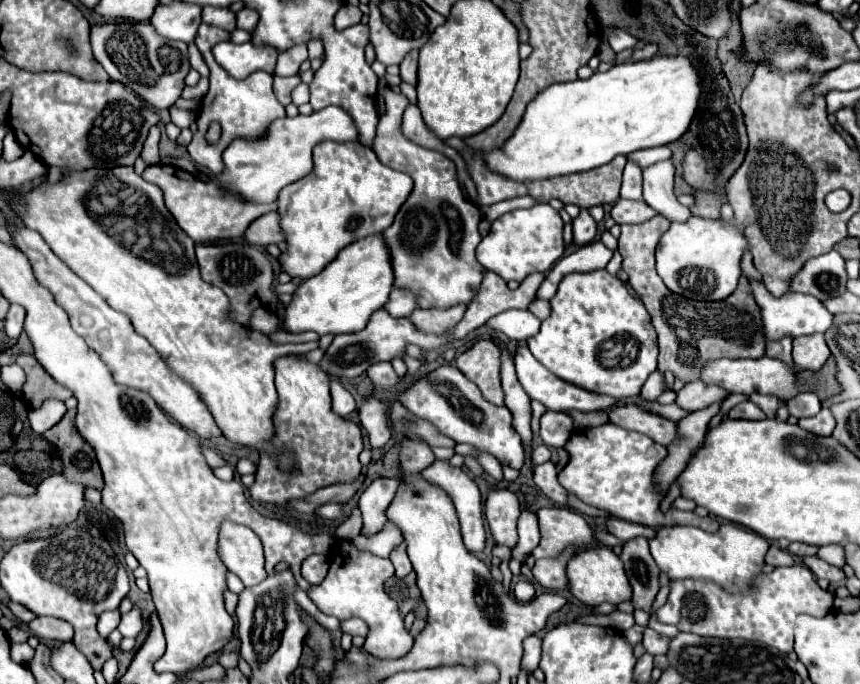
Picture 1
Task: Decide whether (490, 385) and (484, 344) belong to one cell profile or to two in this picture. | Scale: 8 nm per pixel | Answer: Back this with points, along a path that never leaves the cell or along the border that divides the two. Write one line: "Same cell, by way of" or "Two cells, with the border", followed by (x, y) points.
Same cell, by way of (491, 365)

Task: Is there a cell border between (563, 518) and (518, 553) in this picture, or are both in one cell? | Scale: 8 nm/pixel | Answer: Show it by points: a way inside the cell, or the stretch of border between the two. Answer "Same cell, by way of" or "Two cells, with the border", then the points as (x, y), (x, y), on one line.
Two cells, with the border (530, 555), (531, 551), (535, 547), (537, 547), (540, 541), (540, 529), (538, 524), (537, 513)

